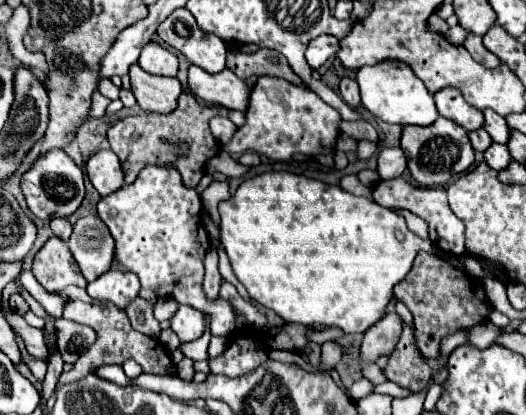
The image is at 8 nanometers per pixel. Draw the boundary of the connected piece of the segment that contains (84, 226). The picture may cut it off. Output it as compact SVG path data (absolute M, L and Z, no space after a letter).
M89 215L75 223L71 239L67 241L79 269L87 281L95 281L109 271L115 259L115 239L99 217Z

